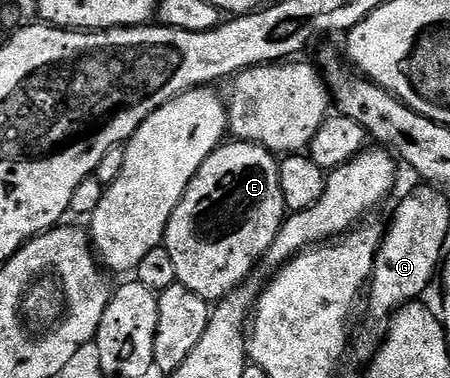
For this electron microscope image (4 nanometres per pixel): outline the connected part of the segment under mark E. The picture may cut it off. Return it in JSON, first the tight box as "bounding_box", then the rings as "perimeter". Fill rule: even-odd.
{"bounding_box":[164,139,288,303],"perimeter":[[[234,139],[229,143],[219,145],[208,159],[204,159],[192,183],[188,183],[176,211],[172,211],[164,238],[168,255],[172,255],[172,264],[176,266],[177,284],[188,287],[188,291],[196,291],[196,295],[211,303],[221,301],[249,278],[246,276],[253,271],[257,261],[259,264],[265,258],[268,247],[272,247],[276,235],[282,230],[282,222],[288,216],[284,191],[280,191],[275,154],[253,141]]]}

